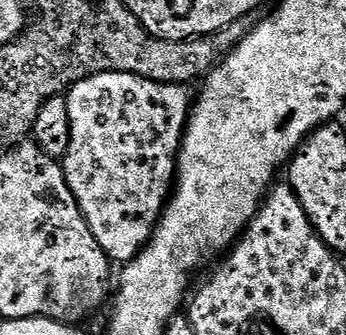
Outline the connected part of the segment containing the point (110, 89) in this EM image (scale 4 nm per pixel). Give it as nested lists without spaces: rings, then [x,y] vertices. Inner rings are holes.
[[[102,73],[78,81],[67,92],[70,149],[62,160],[64,176],[86,217],[86,225],[90,225],[90,233],[113,264],[131,263],[152,240],[152,232],[164,214],[174,190],[182,136],[194,107],[188,91],[179,83],[155,83],[130,73]]]

